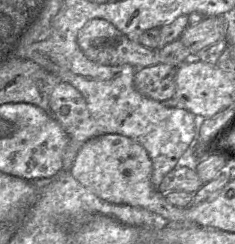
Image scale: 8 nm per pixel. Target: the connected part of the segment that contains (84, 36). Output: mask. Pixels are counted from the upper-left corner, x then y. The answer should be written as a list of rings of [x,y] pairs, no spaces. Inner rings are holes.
[[[94,18],[79,31],[77,43],[93,62],[107,66],[130,64],[144,68],[158,62],[158,49],[149,49],[129,39],[107,20]]]

